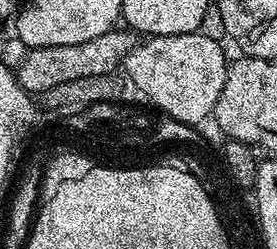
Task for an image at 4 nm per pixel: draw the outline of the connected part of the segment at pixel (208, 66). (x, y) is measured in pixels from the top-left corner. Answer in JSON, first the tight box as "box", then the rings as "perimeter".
{"box":[123,31,229,126],"perimeter":[[[200,31],[184,33],[183,35],[163,35],[149,37],[142,43],[134,44],[133,50],[125,57],[123,73],[133,80],[133,85],[162,113],[189,126],[200,126],[204,117],[208,118],[213,112],[215,103],[219,103],[219,91],[223,91],[223,83],[227,79],[229,65],[225,61],[222,42],[209,39]]]}

